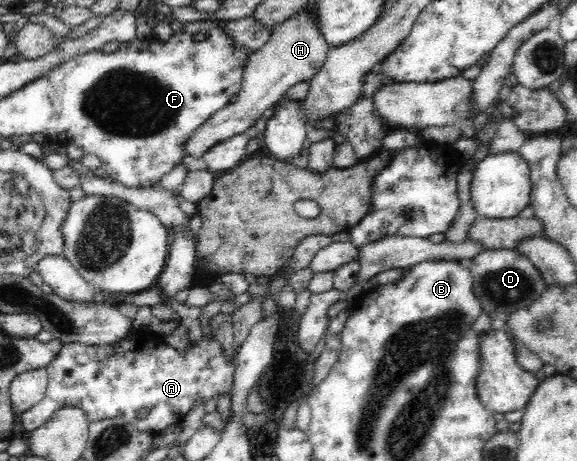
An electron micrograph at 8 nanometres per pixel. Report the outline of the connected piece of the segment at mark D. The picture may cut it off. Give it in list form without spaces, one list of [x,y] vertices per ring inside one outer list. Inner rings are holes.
[[[518,249],[484,250],[466,264],[474,278],[473,290],[480,299],[482,312],[486,314],[503,316],[510,311],[530,306],[548,286],[536,266],[524,254],[518,253]]]

